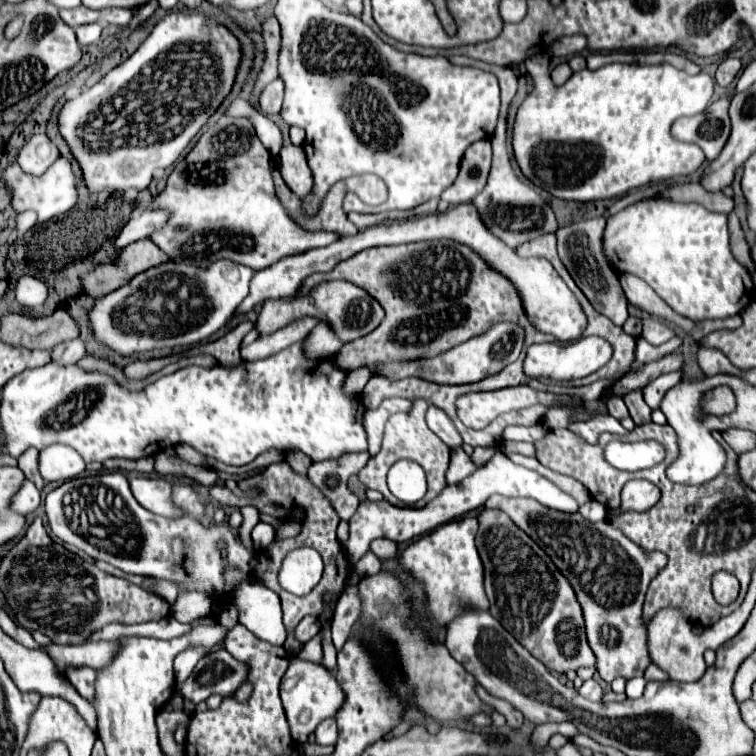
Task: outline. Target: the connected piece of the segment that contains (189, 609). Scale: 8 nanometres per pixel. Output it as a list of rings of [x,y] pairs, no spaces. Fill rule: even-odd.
[[[198,592],[180,594],[176,604],[172,606],[172,616],[182,624],[192,624],[198,618],[208,616],[212,610],[212,600],[206,596],[200,596]]]

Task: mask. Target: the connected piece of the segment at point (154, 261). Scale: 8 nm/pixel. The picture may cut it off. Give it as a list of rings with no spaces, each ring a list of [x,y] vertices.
[[[138,240],[126,248],[122,248],[120,258],[114,264],[100,264],[96,270],[88,272],[82,282],[84,282],[84,294],[100,298],[120,286],[124,286],[126,280],[132,276],[154,268],[158,264],[168,262],[170,256],[166,252],[160,252],[160,248],[150,240]]]

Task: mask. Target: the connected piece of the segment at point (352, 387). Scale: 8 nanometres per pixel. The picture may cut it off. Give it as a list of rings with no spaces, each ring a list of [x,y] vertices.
[[[364,366],[356,368],[356,370],[350,370],[348,372],[348,380],[346,380],[348,392],[362,392],[370,376],[372,376],[372,372],[368,368],[364,368]]]

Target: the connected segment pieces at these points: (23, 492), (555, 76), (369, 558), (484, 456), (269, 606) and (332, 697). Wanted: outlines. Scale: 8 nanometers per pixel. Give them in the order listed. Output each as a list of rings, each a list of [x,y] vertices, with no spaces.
[[[24,480],[24,484],[20,486],[20,490],[14,494],[12,502],[10,502],[10,508],[22,516],[34,512],[40,504],[40,492],[38,488],[30,482],[30,480]]]
[[[564,62],[564,64],[558,64],[558,66],[552,70],[552,80],[554,80],[556,86],[562,86],[570,76],[572,76],[572,70],[570,70],[570,66],[568,66],[566,62]]]
[[[366,552],[366,554],[358,560],[358,564],[356,564],[354,568],[356,568],[356,572],[364,578],[364,576],[370,576],[370,574],[376,574],[376,572],[380,570],[380,566],[382,566],[380,558],[378,558],[374,552]]]
[[[488,446],[488,448],[474,448],[474,454],[472,454],[472,460],[476,464],[486,464],[494,454],[498,452],[498,446]]]
[[[246,578],[234,594],[234,604],[240,614],[240,624],[256,636],[272,636],[276,620],[282,620],[280,598],[270,588]]]
[[[294,656],[294,662],[290,662],[290,666],[282,678],[280,698],[284,704],[286,718],[288,718],[292,740],[296,744],[304,744],[308,740],[308,736],[314,732],[316,724],[328,716],[336,716],[336,712],[344,704],[344,692],[342,692],[340,684],[336,682],[336,678],[332,676],[332,672],[328,668],[324,668],[322,664],[314,664],[314,662],[302,660],[298,656]]]

